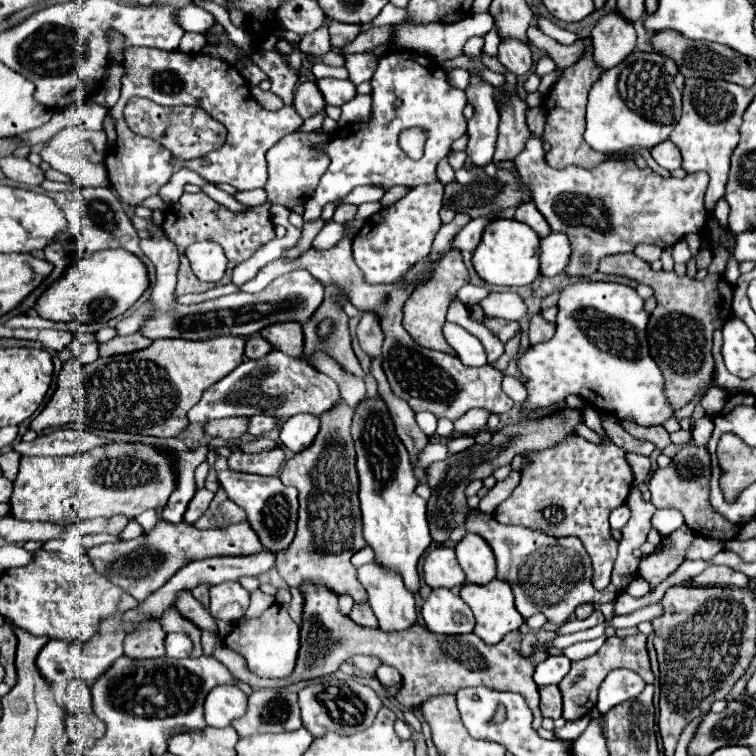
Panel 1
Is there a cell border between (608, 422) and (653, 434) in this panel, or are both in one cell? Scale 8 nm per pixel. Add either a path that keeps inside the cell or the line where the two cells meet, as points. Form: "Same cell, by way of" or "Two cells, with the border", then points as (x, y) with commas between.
Two cells, with the border (621, 423), (624, 430), (629, 432), (634, 438), (650, 441), (655, 444), (655, 448)

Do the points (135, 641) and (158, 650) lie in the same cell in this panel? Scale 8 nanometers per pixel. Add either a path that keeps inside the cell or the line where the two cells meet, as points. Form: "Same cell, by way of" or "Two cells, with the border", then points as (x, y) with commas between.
Same cell, by way of (143, 643), (156, 653)

